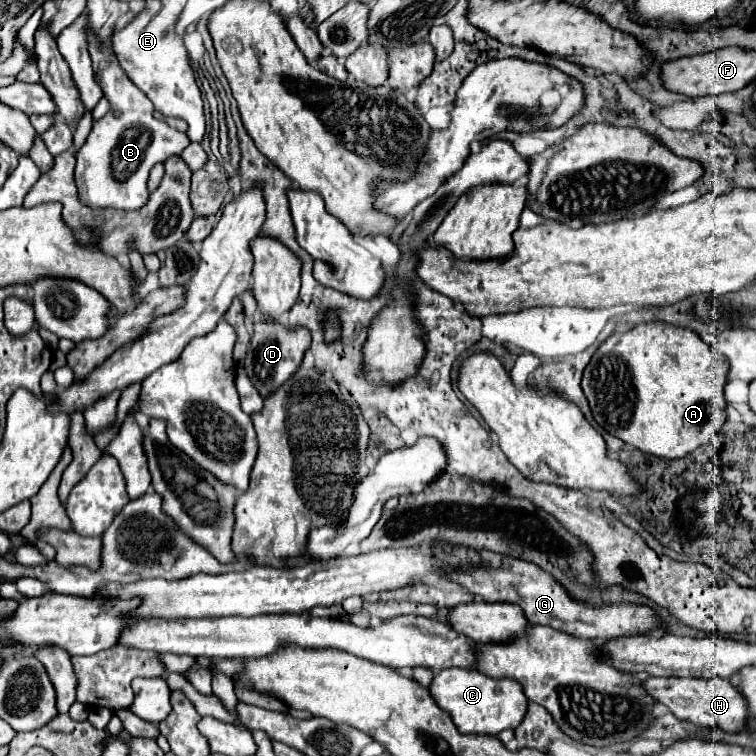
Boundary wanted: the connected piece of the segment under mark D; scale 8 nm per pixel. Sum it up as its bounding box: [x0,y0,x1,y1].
[245,319,311,399]

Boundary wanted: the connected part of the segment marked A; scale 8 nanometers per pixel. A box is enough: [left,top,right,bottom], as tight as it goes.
[581,321,727,459]

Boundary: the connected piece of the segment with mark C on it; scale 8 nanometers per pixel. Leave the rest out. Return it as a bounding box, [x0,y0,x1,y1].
[429,667,527,735]

